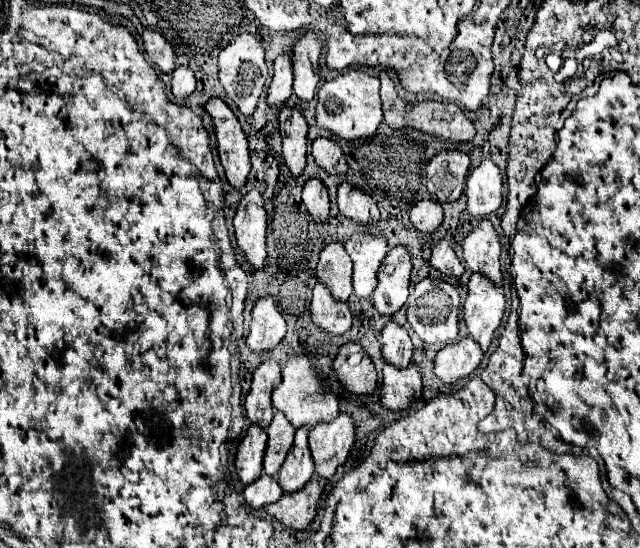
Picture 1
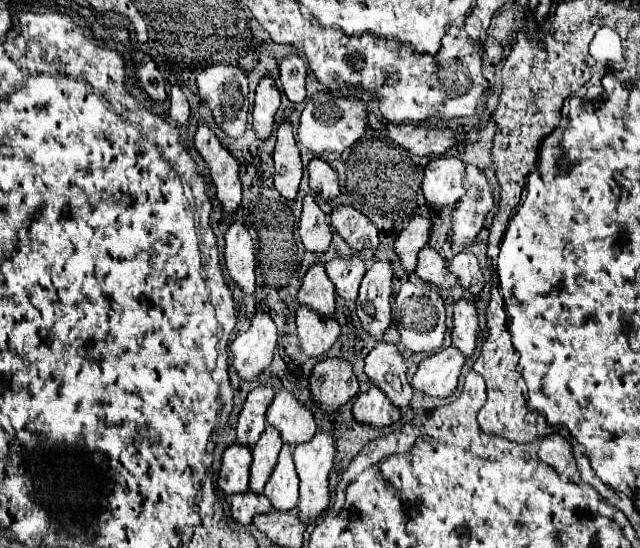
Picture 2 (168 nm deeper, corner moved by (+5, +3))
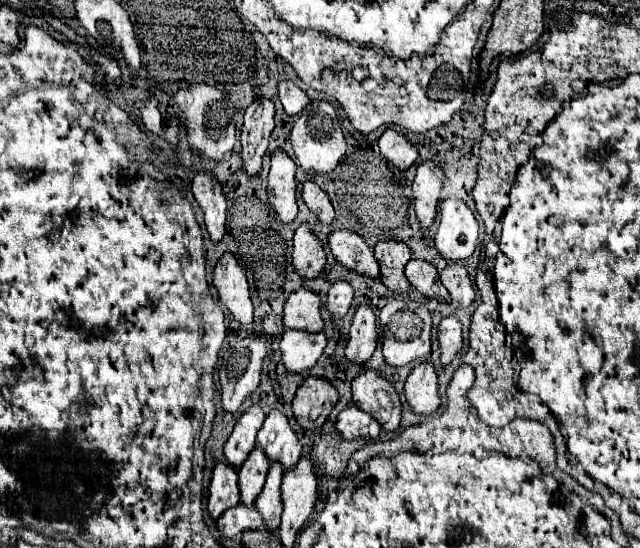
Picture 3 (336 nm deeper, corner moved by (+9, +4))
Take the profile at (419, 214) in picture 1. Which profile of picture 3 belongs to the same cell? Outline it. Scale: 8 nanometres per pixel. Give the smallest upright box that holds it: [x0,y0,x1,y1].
[374,240,412,294]

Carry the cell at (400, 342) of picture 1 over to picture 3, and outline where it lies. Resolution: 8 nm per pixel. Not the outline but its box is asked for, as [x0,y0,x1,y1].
[352,368,402,432]

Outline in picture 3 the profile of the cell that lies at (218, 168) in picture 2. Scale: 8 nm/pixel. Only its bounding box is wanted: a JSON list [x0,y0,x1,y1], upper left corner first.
[192,172,226,242]

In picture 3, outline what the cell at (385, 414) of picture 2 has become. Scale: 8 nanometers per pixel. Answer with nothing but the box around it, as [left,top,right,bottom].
[336,402,382,440]

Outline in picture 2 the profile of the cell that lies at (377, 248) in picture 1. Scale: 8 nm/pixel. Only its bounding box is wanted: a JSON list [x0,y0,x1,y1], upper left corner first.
[326,257,366,301]

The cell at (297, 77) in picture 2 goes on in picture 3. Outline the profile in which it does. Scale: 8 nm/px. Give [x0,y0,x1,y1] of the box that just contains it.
[278,80,308,114]

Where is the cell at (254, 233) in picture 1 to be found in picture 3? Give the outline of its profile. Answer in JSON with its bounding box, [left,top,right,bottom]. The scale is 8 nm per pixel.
[214,252,252,324]

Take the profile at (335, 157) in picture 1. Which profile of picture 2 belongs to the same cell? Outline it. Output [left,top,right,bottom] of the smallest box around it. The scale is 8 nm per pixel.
[308,159,338,201]

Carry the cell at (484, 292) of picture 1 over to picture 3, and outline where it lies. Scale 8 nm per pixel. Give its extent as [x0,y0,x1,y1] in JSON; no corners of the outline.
[438,314,464,366]

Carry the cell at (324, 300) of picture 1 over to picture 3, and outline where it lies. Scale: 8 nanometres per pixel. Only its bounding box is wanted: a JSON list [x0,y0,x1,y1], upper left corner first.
[280,328,326,372]

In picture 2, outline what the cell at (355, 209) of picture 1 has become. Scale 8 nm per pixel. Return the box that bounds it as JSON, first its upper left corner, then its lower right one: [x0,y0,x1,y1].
[330,205,378,251]

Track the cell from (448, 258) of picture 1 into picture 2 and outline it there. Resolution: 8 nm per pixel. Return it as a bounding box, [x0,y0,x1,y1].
[416,247,456,289]

